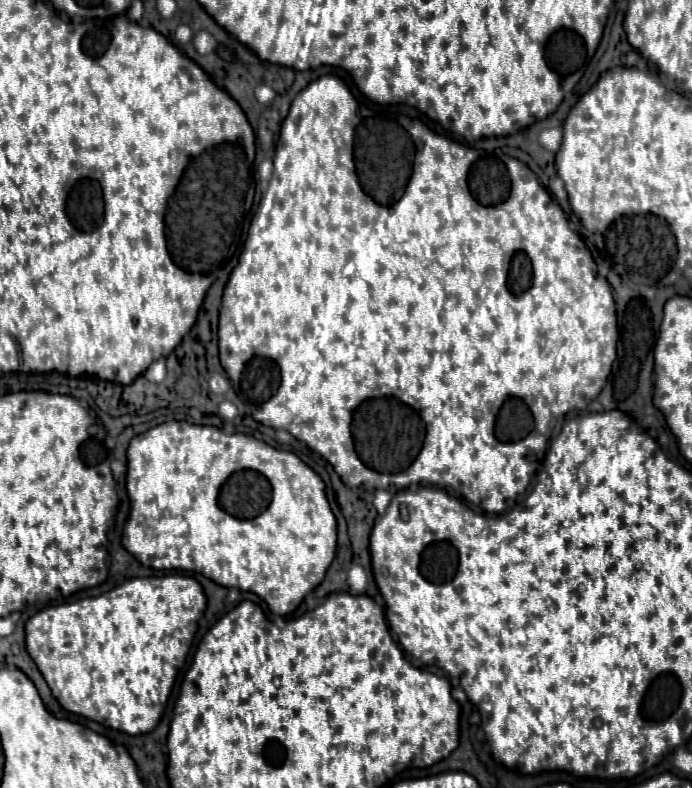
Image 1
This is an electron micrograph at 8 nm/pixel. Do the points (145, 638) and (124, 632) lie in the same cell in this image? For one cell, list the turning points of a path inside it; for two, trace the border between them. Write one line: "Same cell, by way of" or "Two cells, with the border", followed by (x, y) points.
Same cell, by way of (142, 638), (133, 636)

